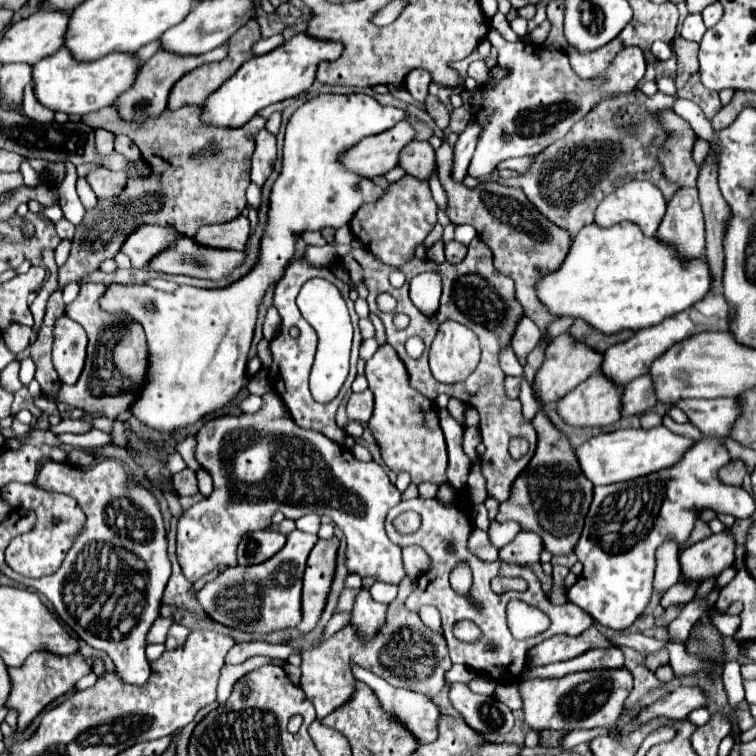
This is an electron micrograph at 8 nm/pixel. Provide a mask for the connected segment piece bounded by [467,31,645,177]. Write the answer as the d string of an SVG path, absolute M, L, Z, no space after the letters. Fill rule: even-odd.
M497 31L489 33L489 41L499 53L497 63L507 73L493 89L483 91L481 107L493 109L493 114L483 132L479 133L477 149L467 169L471 177L489 175L497 167L497 163L509 157L523 157L543 151L553 141L561 139L573 127L573 123L577 123L603 97L607 97L609 93L633 91L645 75L643 53L637 47L623 49L601 81L583 81L575 75L567 55L561 51L545 51L537 43L535 47L521 41L509 43ZM503 129L511 133L509 143L503 143L501 139Z

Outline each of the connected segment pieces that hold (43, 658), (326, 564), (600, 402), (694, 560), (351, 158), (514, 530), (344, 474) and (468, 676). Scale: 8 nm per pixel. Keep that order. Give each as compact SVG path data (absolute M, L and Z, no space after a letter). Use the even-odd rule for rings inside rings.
M35 651L27 657L25 665L21 665L19 669L11 669L9 667L9 677L11 677L11 693L9 699L5 703L5 707L9 711L17 713L17 731L23 733L31 721L57 697L69 693L75 689L77 681L89 673L91 667L83 661L81 653L71 653L71 657L55 657L55 653L47 653L47 651Z
M319 539L317 545L311 549L307 559L307 569L303 575L303 593L301 593L301 607L303 607L303 621L297 625L299 631L311 631L325 607L325 597L329 593L329 585L335 571L335 555L337 555L339 539Z
M595 373L557 403L559 417L573 427L605 427L621 419L621 389Z
M727 533L705 537L703 541L687 547L679 555L681 581L703 583L709 577L717 577L735 563L735 539Z
M399 121L399 125L387 129L387 133L365 137L349 147L341 153L339 161L345 169L351 169L351 173L379 177L397 165L399 151L413 139L413 135L413 127L407 121Z
M493 521L493 523L489 525L487 535L489 535L491 545L499 549L499 547L507 545L509 541L513 541L513 539L515 539L515 535L517 535L519 531L521 531L521 527L519 527L519 523L515 523L515 521L507 521L507 523Z
M267 391L263 399L265 405L261 411L211 419L197 433L195 459L213 477L213 493L187 509L179 519L177 559L183 575L191 583L195 583L217 567L235 567L235 551L243 533L253 529L267 529L273 513L283 511L283 515L293 521L307 513L327 515L345 535L345 565L349 573L355 573L361 579L373 577L375 581L399 585L407 575L403 567L401 547L389 541L383 521L387 517L387 511L395 507L401 497L399 489L389 481L383 467L375 461L357 461L347 447L333 443L317 431L301 429L299 425L295 425L295 421L283 413L281 397L275 391Z
M453 665L453 667L447 671L445 679L447 679L449 683L455 683L455 681L467 683L467 681L471 681L475 675L477 675L477 671L469 669L469 667L465 667L465 665Z

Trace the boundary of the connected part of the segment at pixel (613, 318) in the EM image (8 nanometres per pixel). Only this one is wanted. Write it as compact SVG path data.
M629 221L609 229L595 223L585 225L573 239L563 265L535 283L539 301L553 317L583 319L607 335L659 325L663 319L701 301L709 287L711 273L705 259L683 263L669 245L645 237Z

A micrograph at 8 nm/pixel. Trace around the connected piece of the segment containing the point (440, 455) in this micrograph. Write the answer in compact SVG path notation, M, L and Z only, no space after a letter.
M385 343L367 361L365 377L375 395L375 411L369 419L369 429L381 447L385 465L395 473L407 471L415 485L421 481L431 481L435 485L447 483L447 449L437 419L437 407L409 385L405 365L391 345Z

